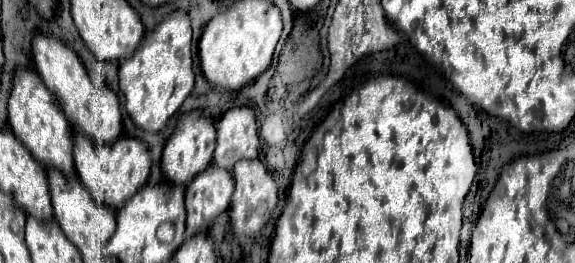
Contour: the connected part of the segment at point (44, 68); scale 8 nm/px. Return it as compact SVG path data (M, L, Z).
M38 34L32 40L32 54L34 54L34 68L46 88L56 96L56 100L62 106L62 112L66 114L68 122L84 132L86 136L92 136L102 146L114 144L122 134L122 114L120 114L120 100L116 92L112 90L100 90L92 84L84 64L78 60L78 56L60 40Z

